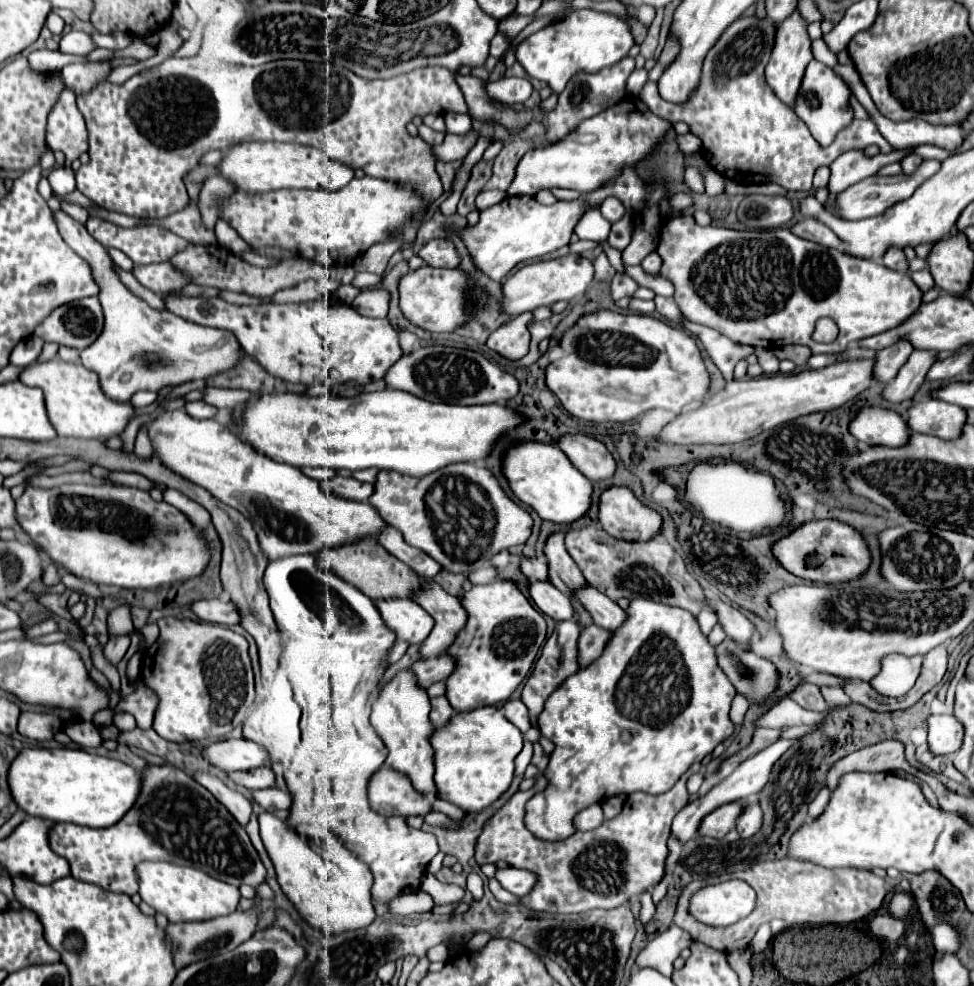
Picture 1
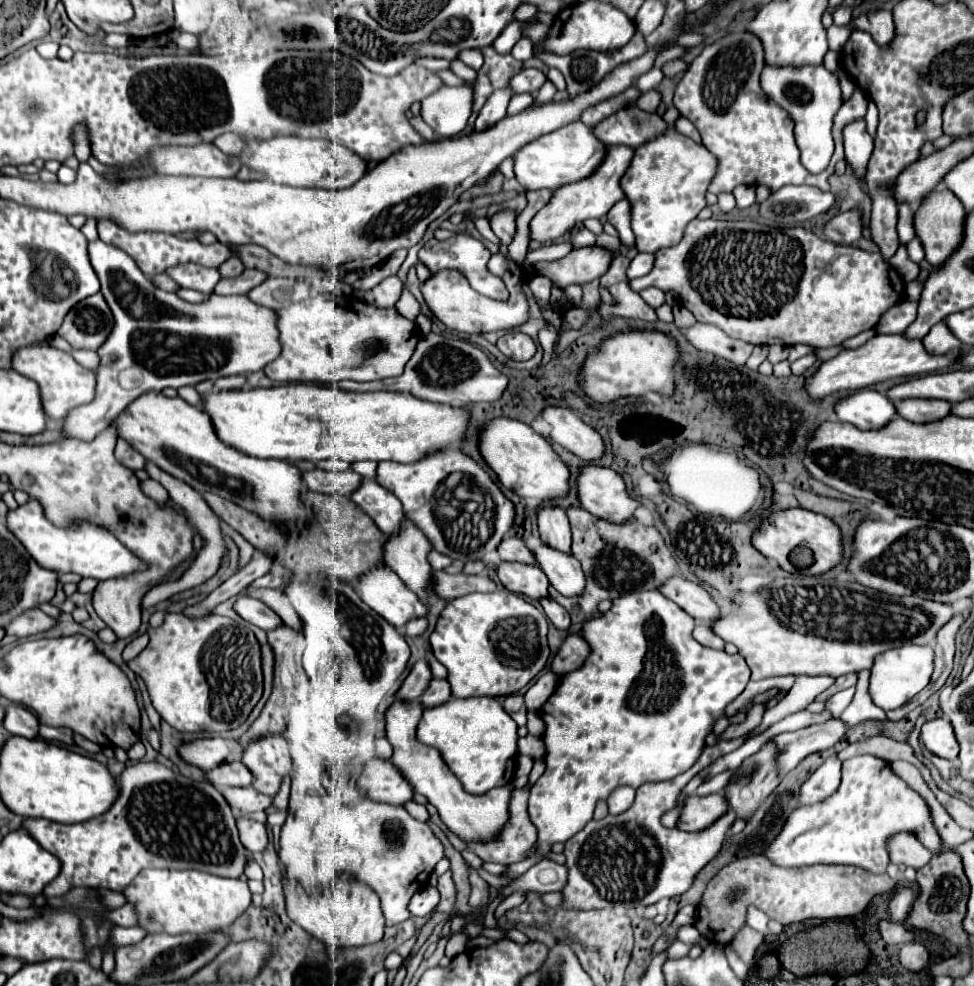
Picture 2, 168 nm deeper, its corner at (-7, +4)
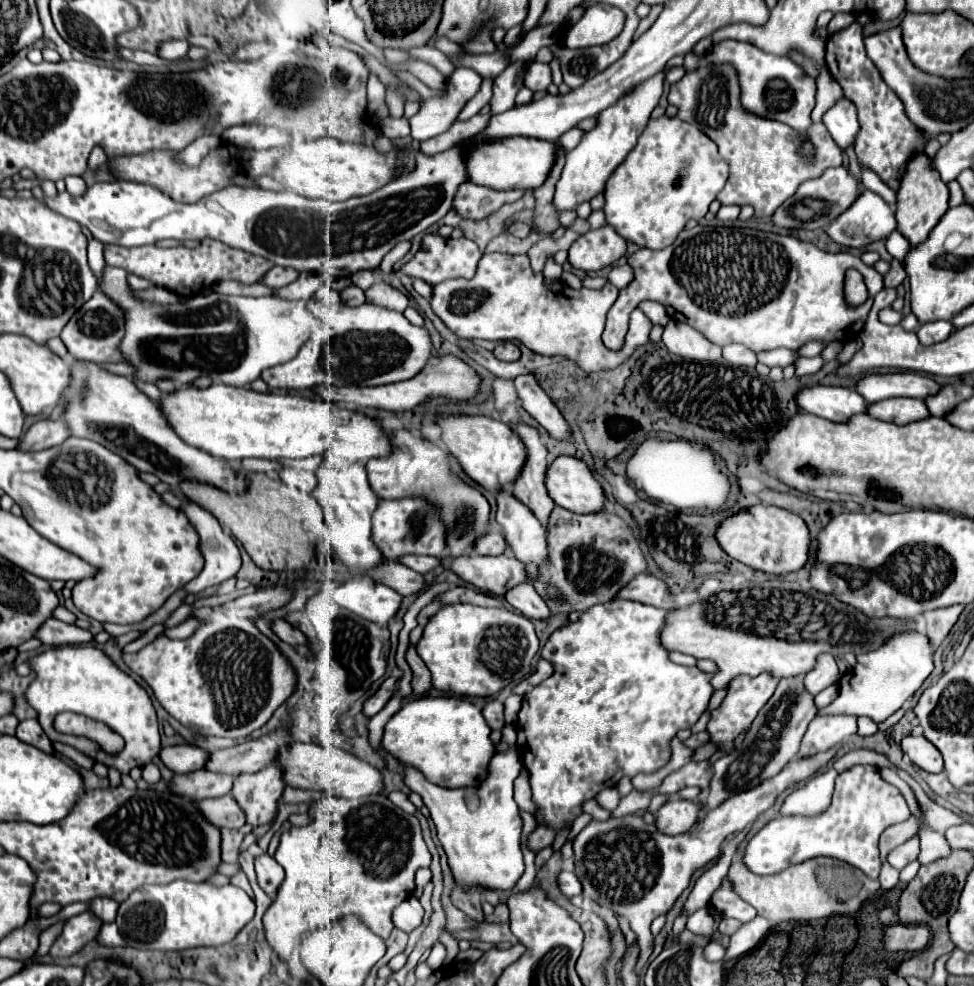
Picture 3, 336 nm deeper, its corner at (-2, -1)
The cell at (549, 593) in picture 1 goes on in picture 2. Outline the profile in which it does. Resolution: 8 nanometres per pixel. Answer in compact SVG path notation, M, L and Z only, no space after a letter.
M500 563L498 579L502 585L514 593L528 595L532 599L550 597L550 581L542 573L538 565L522 565L522 563Z

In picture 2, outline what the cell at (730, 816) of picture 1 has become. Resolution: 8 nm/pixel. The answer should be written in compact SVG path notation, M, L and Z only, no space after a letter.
M708 795L708 797L690 797L684 803L678 829L696 833L708 829L712 823L716 823L726 811L728 811L728 799L726 795Z

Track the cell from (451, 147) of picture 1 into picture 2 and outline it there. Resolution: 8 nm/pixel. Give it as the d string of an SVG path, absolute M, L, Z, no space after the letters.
M500 89L500 91L494 91L492 97L486 101L486 105L482 107L482 111L478 113L478 119L476 119L476 131L486 131L488 127L496 125L500 119L504 119L506 115L506 107L508 107L508 101L510 101L510 89Z

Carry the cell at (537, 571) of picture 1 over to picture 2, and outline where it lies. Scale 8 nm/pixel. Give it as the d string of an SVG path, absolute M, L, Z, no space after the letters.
M506 537L506 539L500 543L498 553L500 553L500 559L502 559L502 561L536 565L534 553L526 547L526 543L524 543L522 539L516 539L516 537Z

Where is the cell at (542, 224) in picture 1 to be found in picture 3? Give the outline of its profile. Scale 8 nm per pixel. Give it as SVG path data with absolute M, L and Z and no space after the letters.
M661 70L655 76L637 84L625 96L621 96L611 108L605 108L603 112L595 116L597 124L589 132L583 134L577 148L565 154L567 162L557 182L557 192L555 192L557 210L567 210L567 208L575 210L575 206L581 204L583 200L591 200L595 194L603 192L605 180L625 160L625 156L637 144L639 134L645 130L645 124L649 122L649 114L659 104L659 98L663 94L663 82L665 82L665 72Z

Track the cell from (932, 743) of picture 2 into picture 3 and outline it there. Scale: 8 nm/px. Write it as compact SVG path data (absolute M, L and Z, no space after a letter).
M909 734L903 738L901 742L903 746L903 754L915 764L919 766L921 770L925 772L941 772L943 770L943 760L941 760L941 754L933 748L933 744L921 736L921 734Z

